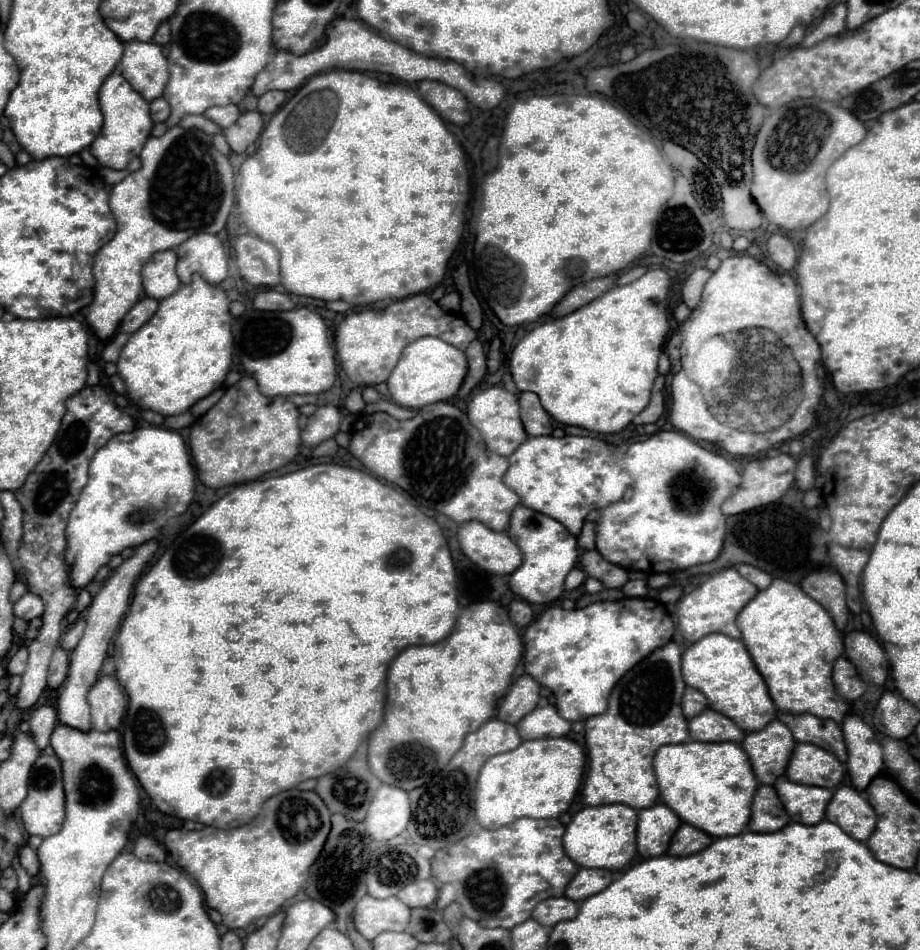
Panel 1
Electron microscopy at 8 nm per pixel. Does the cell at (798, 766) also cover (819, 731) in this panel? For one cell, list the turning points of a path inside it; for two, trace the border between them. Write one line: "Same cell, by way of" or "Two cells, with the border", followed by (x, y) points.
Two cells, with the border (797, 743), (809, 742), (810, 744), (820, 746), (820, 748), (835, 754), (840, 762), (845, 763)

